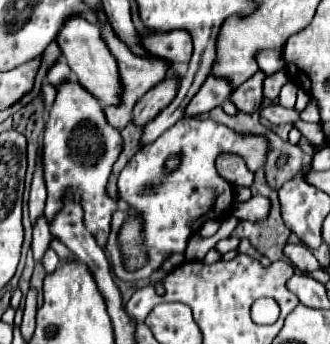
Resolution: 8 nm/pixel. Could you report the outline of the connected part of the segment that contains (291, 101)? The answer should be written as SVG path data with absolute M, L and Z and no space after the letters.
M283 85L281 95L279 95L279 103L283 107L295 107L295 99L297 99L297 85Z

